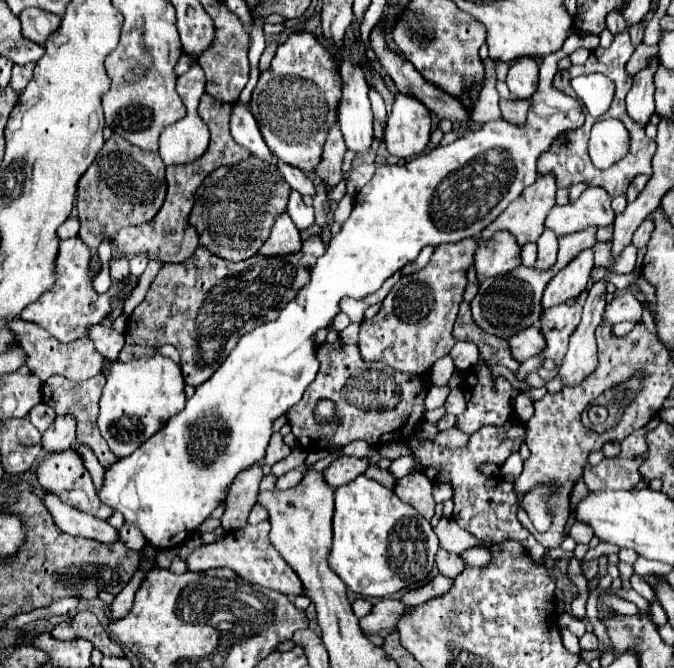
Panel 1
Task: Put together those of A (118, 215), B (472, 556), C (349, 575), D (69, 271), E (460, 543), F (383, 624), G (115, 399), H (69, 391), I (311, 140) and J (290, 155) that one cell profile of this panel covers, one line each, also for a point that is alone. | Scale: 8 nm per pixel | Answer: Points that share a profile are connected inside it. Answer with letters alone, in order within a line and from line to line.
A
B
C
D
E
F
G
H
I J

